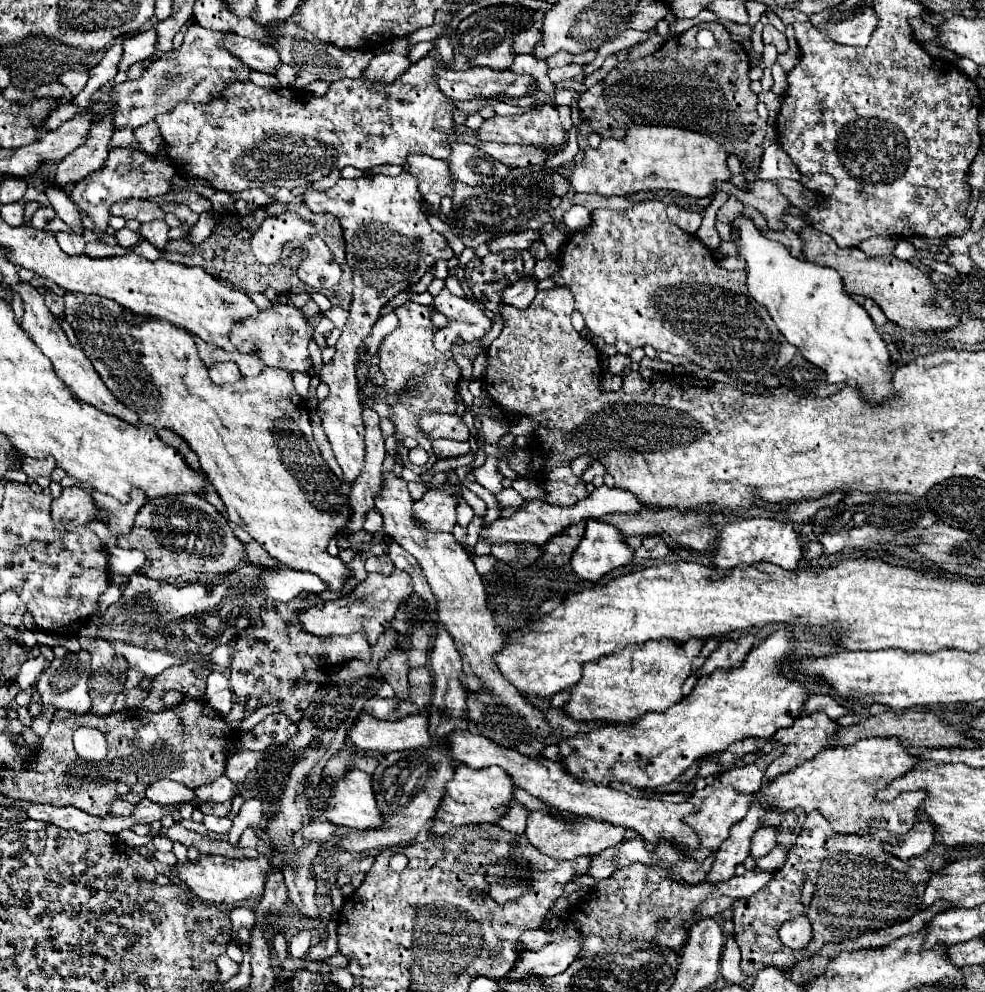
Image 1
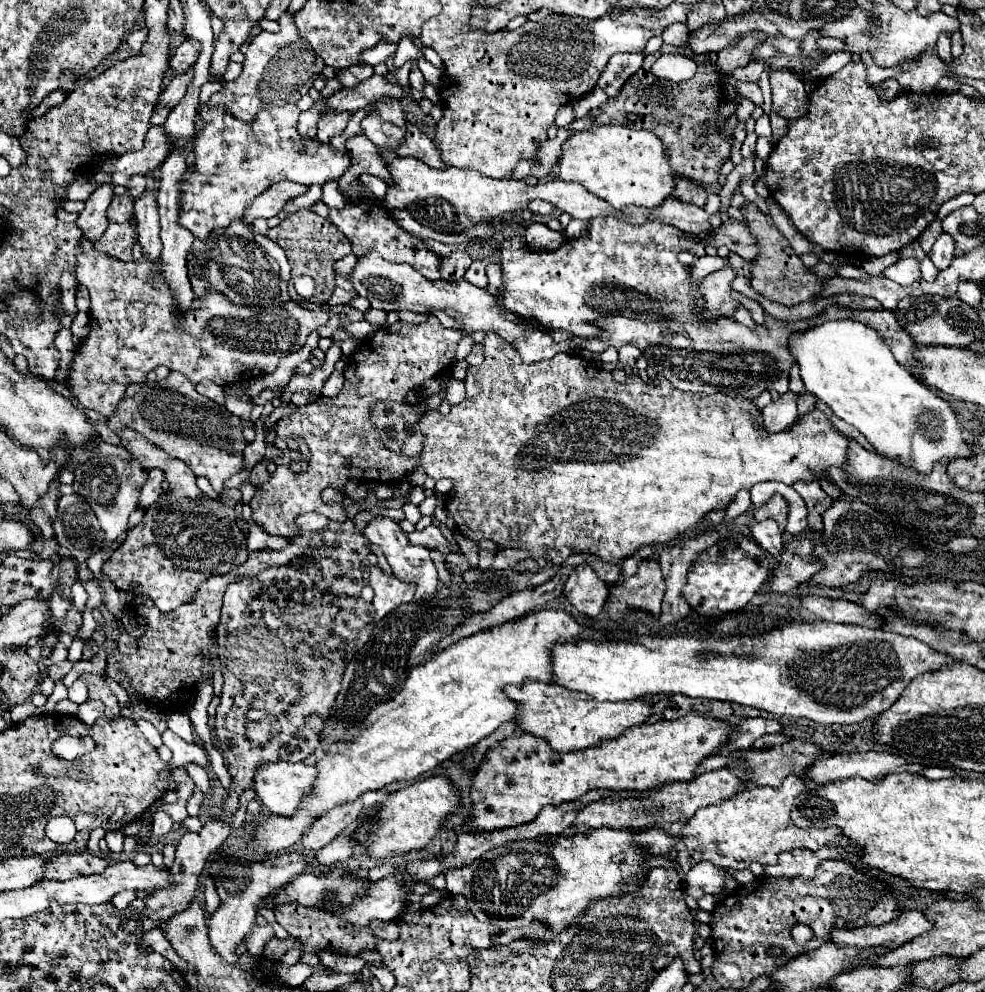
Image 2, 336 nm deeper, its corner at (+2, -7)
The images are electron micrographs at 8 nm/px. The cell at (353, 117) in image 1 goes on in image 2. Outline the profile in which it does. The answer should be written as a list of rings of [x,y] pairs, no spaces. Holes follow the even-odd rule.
[[[283,104],[273,106],[273,110],[261,110],[261,116],[257,116],[255,126],[245,126],[245,122],[237,122],[231,114],[225,114],[225,110],[207,110],[203,106],[203,130],[195,138],[195,164],[185,172],[181,190],[181,214],[179,224],[187,228],[195,238],[207,240],[209,234],[215,228],[227,228],[231,220],[241,218],[245,210],[251,206],[251,202],[263,194],[269,186],[281,182],[281,180],[293,180],[299,184],[325,184],[327,180],[339,180],[343,172],[349,170],[351,160],[347,154],[341,154],[333,150],[329,144],[319,144],[317,138],[301,138],[297,132],[297,120],[301,110],[295,104]]]

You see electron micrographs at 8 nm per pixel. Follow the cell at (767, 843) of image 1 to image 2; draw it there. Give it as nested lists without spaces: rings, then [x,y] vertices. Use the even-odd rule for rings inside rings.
[[[701,862],[695,864],[687,874],[685,874],[685,892],[699,900],[703,894],[725,894],[725,880],[727,880],[727,870],[721,870],[713,866],[711,862]],[[689,880],[689,888],[687,888]]]

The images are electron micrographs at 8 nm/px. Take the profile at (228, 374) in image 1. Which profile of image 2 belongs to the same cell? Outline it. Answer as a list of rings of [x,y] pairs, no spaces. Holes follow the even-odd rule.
[[[199,382],[197,386],[195,386],[195,390],[197,392],[201,392],[205,398],[209,398],[209,400],[213,400],[213,402],[217,402],[217,404],[225,404],[225,396],[223,396],[223,388],[221,386],[217,386],[217,384],[213,384],[213,382]]]

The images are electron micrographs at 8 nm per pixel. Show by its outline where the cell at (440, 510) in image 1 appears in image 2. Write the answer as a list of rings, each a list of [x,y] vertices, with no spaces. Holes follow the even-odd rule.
[[[371,566],[369,584],[375,590],[375,598],[373,598],[375,620],[381,620],[399,604],[407,604],[413,600],[413,586],[405,586],[391,574],[385,574],[383,570],[379,570],[379,566]]]

